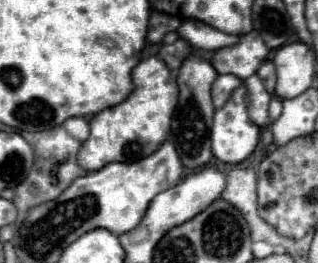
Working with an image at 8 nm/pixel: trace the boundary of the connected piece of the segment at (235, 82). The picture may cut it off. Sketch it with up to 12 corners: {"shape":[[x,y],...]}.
{"shape":[[218,75],[212,85],[214,107],[228,101],[240,87],[236,75]]}

